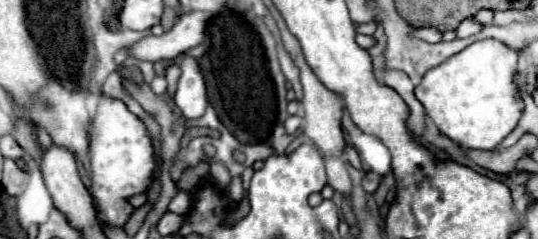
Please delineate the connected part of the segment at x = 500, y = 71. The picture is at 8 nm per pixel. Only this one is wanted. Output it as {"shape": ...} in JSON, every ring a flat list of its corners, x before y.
{"shape":[[498,39,476,41,430,69,416,87,416,97,436,127,460,147,496,149,522,117,522,97,516,83,518,59,518,51]]}

